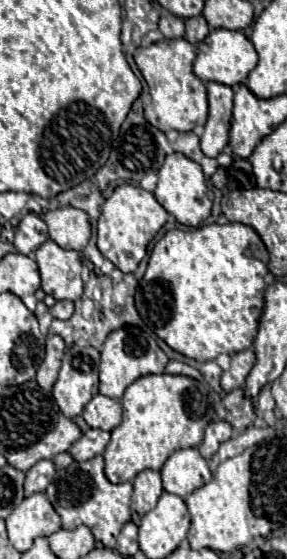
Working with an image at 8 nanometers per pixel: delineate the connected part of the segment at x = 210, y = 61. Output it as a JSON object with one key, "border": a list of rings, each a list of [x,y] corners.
{"border":[[[211,29],[209,35],[197,45],[197,59],[193,63],[193,73],[203,81],[217,81],[223,85],[237,85],[247,79],[249,71],[257,65],[257,53],[253,43],[241,31]]]}

